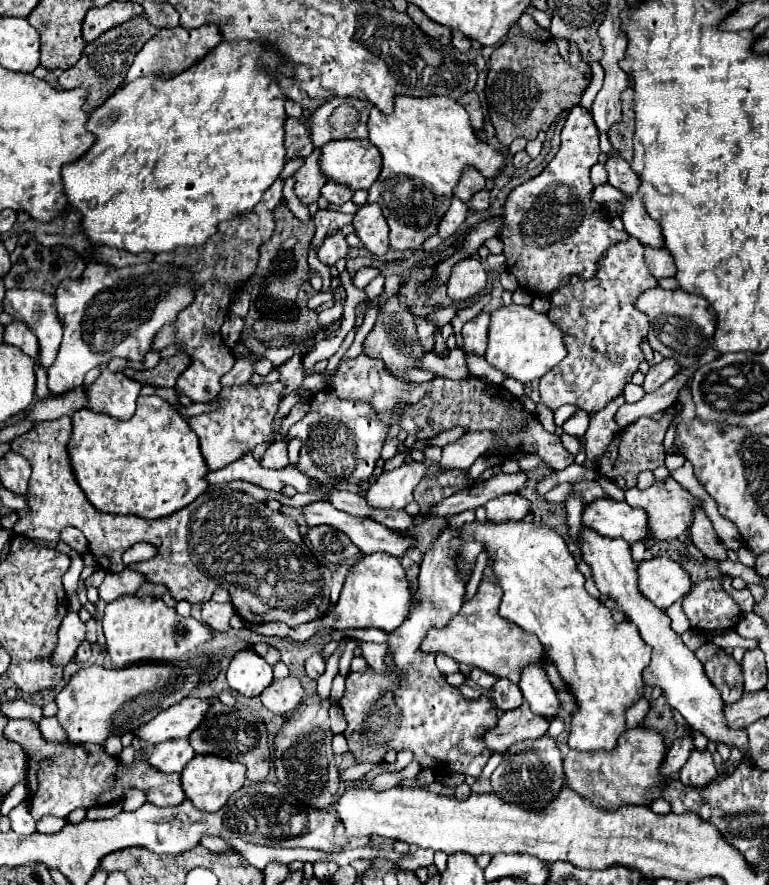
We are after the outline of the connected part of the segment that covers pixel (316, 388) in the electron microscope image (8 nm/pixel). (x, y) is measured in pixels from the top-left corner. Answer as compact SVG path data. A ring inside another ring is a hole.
M314 374L314 375L306 376L299 388L311 389L311 392L313 394L316 394L316 392L318 393L319 391L326 388L326 384L324 382L322 375Z

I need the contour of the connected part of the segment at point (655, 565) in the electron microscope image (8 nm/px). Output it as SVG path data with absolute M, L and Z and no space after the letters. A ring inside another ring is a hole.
M653 557L639 563L639 589L659 609L671 607L691 591L691 575L669 557Z

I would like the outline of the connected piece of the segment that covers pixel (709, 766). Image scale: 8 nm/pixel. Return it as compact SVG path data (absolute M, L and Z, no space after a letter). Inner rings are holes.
M693 751L689 761L683 765L679 779L683 781L683 785L687 787L695 787L695 789L703 789L707 787L715 777L719 775L719 771L715 769L713 757L709 751Z

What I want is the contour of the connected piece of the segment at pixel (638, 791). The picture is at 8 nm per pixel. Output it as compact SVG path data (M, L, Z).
M629 729L621 737L617 749L605 751L569 751L563 759L565 781L571 789L589 797L595 805L603 809L617 809L623 805L651 805L655 799L663 797L663 789L669 785L669 777L661 775L661 765L667 755L665 739L655 729Z

